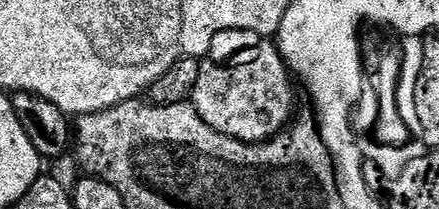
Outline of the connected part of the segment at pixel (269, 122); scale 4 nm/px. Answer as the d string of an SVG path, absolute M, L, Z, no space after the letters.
M219 31L207 57L201 59L193 108L215 129L241 143L263 143L289 126L294 118L294 76L272 38L250 31Z

